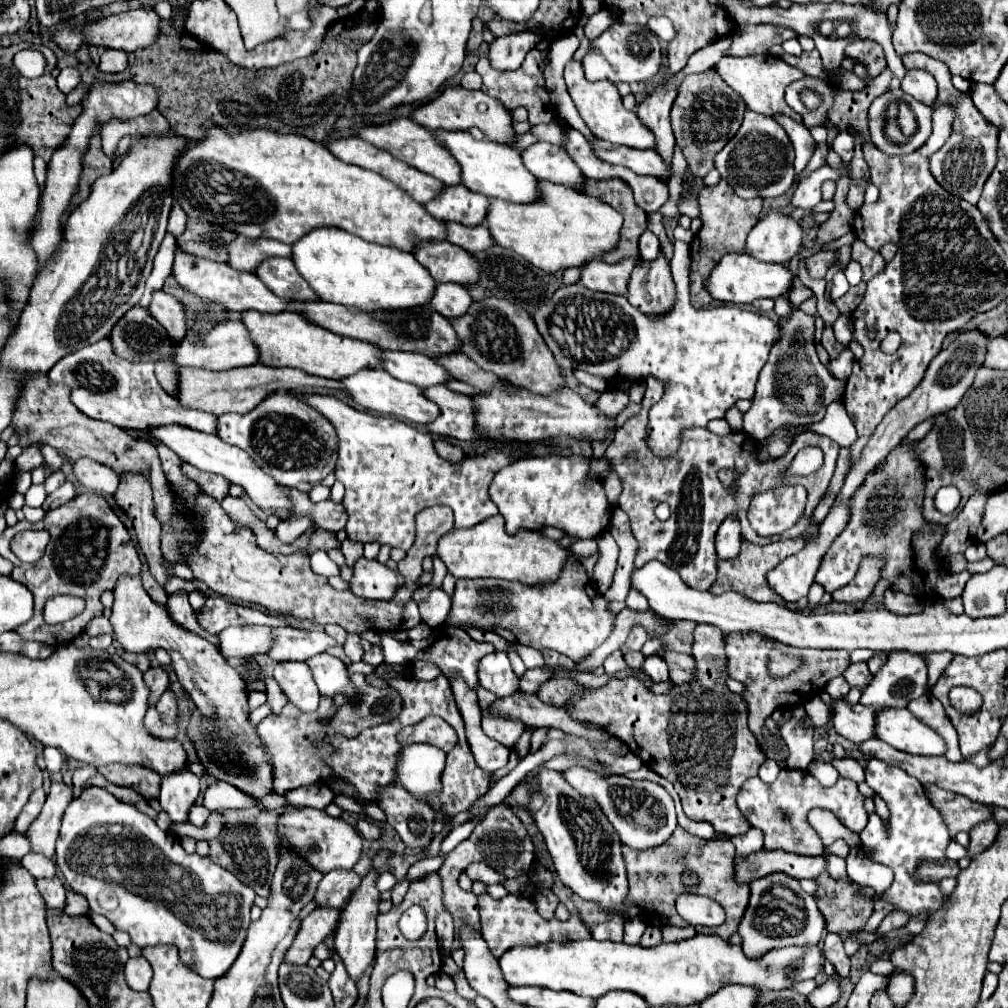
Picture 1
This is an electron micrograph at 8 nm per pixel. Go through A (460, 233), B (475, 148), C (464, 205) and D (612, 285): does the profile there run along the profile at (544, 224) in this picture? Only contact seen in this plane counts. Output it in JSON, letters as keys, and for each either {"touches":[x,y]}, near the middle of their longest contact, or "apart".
{"A":{"touches":[489,232]},"B":{"touches":[518,202]},"C":{"touches":[485,211]},"D":{"touches":[589,261]}}

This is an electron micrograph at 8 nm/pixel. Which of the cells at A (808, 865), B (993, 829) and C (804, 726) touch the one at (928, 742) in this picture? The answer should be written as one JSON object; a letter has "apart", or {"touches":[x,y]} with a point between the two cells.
{"A":"apart","B":"apart","C":"apart"}

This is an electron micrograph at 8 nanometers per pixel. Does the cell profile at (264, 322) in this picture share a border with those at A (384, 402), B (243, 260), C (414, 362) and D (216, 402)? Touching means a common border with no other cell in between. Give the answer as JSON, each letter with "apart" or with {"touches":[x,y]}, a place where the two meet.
{"A":{"touches":[359,371]},"B":"apart","C":{"touches":[378,358]},"D":{"touches":[298,368]}}

